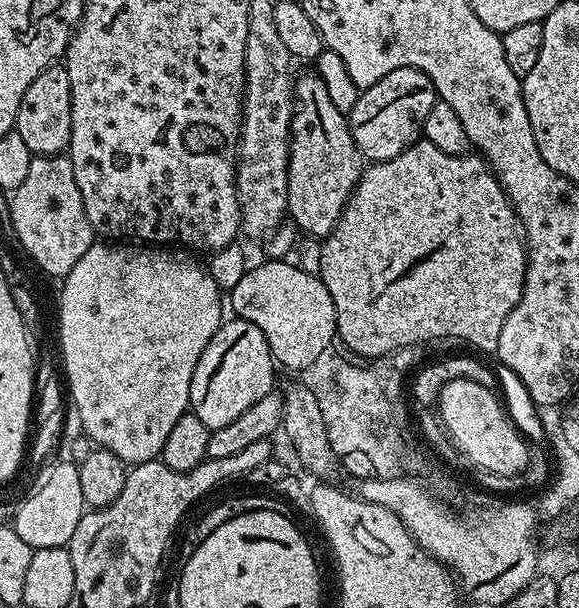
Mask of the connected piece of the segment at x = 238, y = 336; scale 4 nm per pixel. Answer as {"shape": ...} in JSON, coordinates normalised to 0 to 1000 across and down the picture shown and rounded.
{"shape":[[[404,520],[399,525],[399,530],[397,525],[385,528],[373,553],[359,559],[359,572],[352,572],[339,612],[332,612],[328,674],[345,684],[363,707],[401,697],[415,678],[435,671],[442,658],[456,658],[456,651],[475,640],[477,597],[463,572],[463,559],[456,559],[456,546],[420,523]]]}

